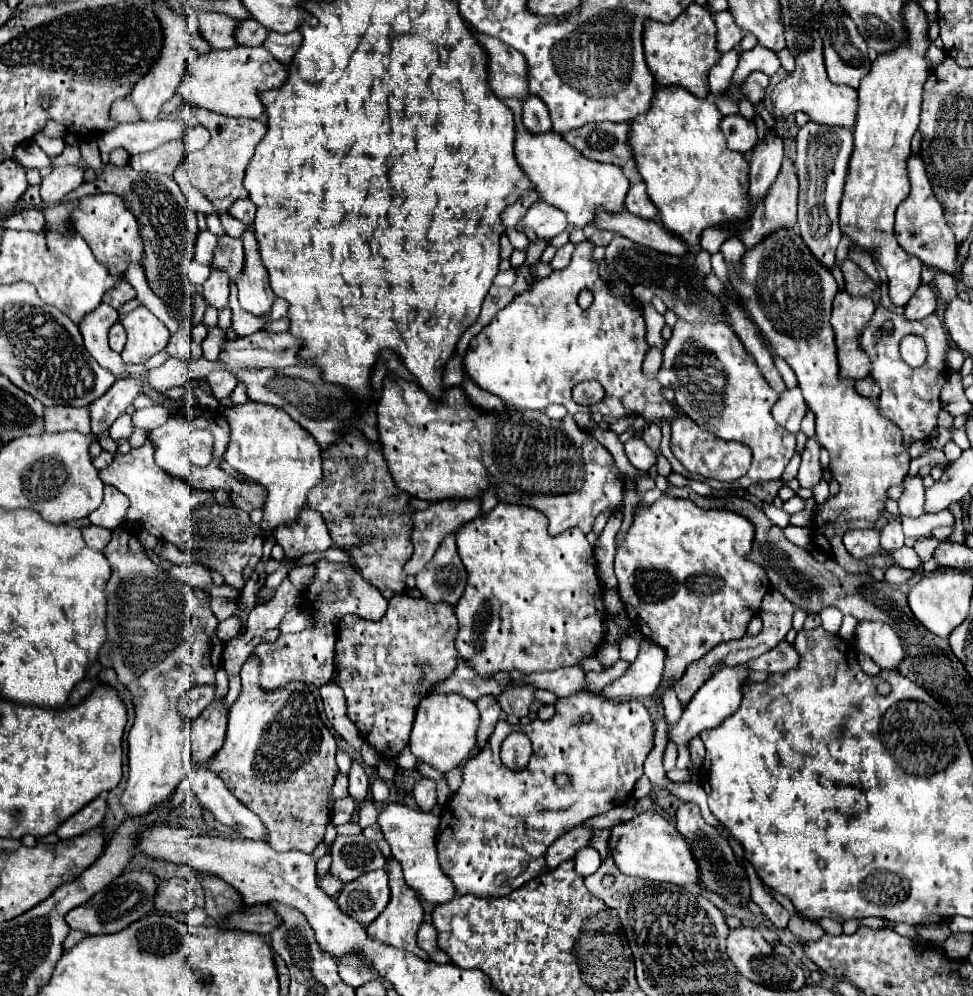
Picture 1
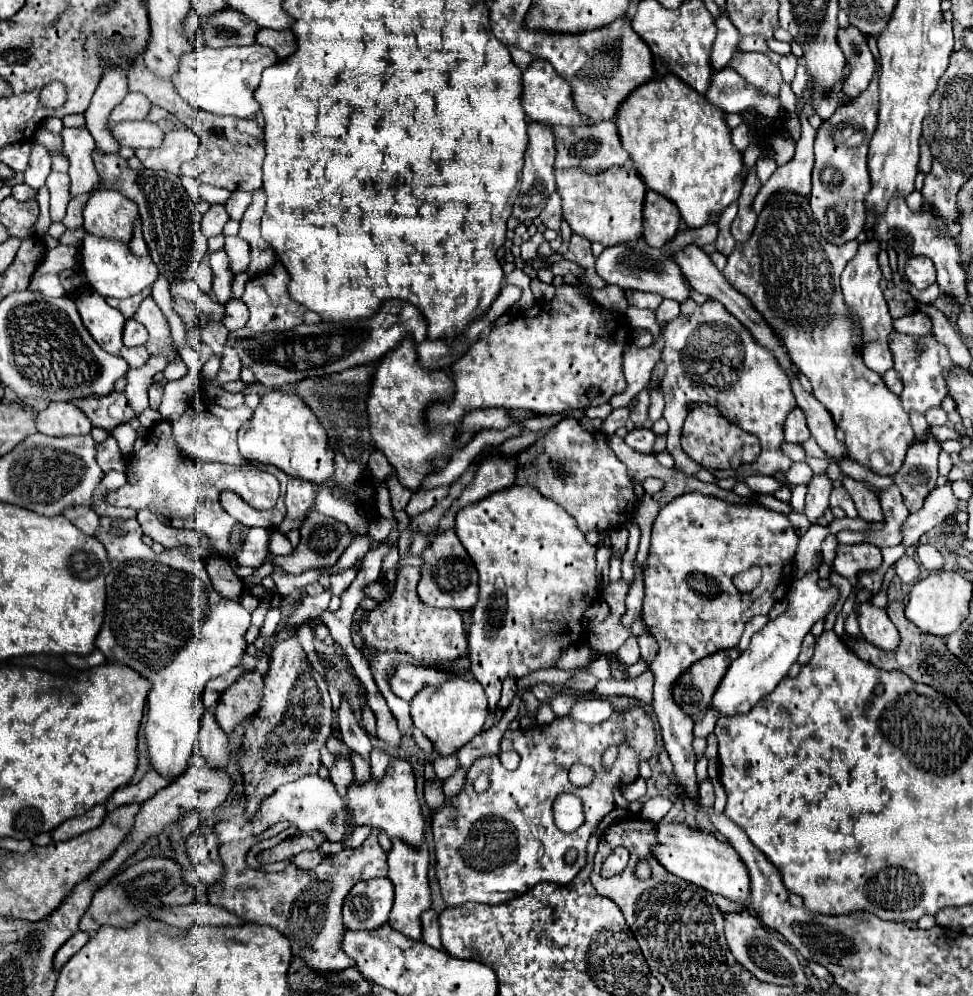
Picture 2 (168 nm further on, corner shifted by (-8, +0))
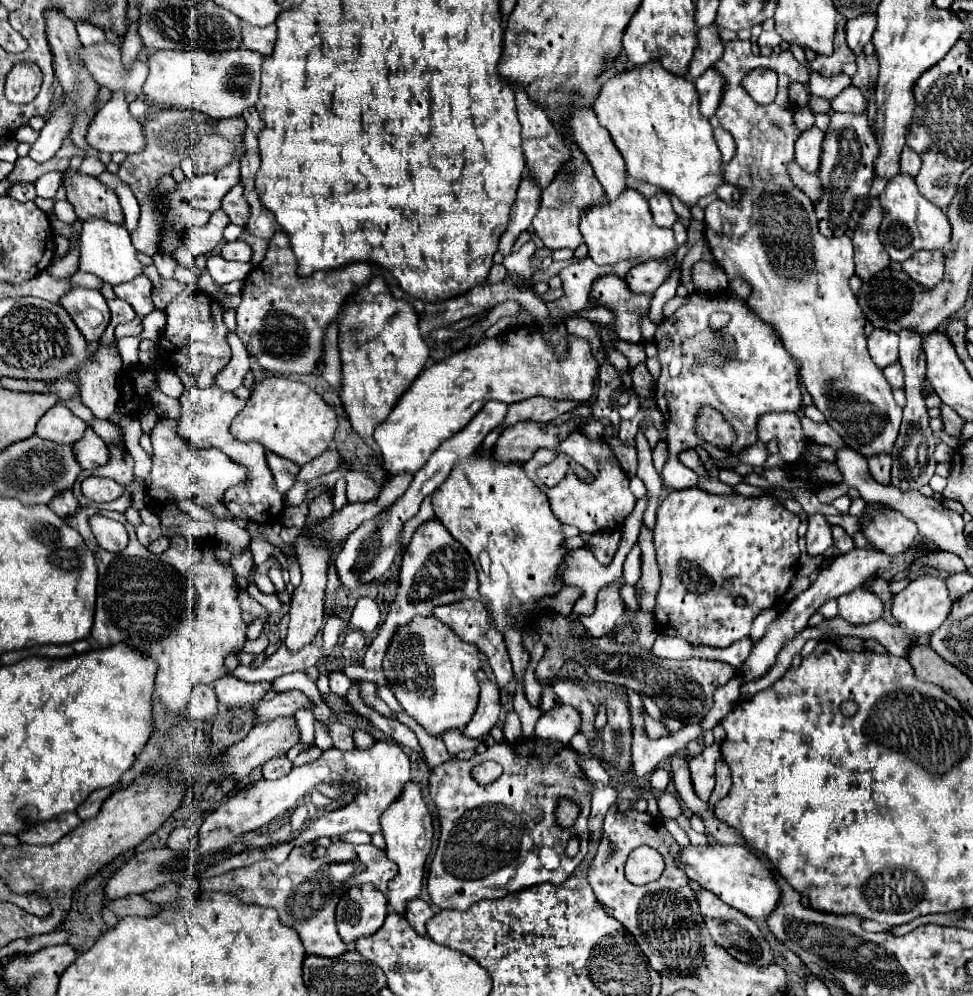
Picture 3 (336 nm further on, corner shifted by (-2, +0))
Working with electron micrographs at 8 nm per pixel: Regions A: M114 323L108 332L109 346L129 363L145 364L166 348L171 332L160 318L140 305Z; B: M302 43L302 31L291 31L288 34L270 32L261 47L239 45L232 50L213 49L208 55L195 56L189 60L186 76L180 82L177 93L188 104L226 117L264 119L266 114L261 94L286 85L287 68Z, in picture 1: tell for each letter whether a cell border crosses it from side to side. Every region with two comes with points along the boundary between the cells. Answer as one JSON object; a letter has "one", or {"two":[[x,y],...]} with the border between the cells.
{"A":{"two":[[119,321],[126,333],[126,341],[120,351],[121,353]]},"B":{"two":[[263,45],[274,57],[286,68]]}}

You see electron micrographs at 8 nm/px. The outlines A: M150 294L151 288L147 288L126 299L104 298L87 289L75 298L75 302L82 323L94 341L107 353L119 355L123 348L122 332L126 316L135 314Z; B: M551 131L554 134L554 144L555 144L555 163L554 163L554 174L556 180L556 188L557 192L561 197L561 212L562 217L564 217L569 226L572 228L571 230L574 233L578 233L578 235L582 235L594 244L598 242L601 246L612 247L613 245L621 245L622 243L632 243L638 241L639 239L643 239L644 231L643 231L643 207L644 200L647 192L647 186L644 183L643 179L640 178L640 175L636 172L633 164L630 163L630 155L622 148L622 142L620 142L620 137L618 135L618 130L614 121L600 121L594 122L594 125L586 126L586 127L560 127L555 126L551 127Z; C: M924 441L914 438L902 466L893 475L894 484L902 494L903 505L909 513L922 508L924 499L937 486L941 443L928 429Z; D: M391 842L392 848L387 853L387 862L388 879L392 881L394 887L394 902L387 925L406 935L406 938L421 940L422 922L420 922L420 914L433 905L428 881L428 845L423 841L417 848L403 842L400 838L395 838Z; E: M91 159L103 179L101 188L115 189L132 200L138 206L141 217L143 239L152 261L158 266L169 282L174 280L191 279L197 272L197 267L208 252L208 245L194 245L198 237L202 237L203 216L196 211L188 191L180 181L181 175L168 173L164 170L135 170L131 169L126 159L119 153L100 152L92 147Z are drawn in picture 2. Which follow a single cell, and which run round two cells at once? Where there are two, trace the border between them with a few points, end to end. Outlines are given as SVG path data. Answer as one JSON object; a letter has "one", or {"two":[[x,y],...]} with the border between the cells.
{"A":{"two":[[104,300],[115,308],[126,315]]},"B":{"two":[[629,163],[612,166],[596,173],[587,173],[576,167],[554,170]]},"C":"one","D":"one","E":"one"}

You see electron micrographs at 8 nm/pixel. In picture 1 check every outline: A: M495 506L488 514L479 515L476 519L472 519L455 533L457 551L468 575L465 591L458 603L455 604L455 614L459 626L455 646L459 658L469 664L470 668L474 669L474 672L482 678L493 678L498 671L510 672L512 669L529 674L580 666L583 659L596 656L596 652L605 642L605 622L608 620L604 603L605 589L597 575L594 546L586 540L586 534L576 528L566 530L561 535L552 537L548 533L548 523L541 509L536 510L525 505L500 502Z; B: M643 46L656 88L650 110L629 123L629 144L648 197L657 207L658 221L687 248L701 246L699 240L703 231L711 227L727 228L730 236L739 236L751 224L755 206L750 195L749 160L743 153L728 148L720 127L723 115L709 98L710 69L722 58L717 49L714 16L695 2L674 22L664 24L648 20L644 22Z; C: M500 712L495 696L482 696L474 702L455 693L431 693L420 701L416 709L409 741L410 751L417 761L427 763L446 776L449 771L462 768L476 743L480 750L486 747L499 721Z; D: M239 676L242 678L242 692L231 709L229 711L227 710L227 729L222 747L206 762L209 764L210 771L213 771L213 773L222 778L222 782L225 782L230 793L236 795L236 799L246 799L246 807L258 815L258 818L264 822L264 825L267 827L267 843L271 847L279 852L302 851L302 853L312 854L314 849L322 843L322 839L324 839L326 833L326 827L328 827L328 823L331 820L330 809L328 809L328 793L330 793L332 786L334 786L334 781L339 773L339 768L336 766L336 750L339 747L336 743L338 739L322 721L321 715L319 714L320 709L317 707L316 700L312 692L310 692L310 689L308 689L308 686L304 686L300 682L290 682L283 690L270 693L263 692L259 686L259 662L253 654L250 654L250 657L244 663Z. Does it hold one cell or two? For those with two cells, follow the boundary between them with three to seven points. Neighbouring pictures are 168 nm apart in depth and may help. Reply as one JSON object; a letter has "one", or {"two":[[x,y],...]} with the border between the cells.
{"A":"one","B":{"two":[[656,86],[682,86],[699,98],[708,98]]},"C":{"two":[[475,702],[474,704],[479,715],[479,723],[476,730],[477,742]]},"D":"one"}

